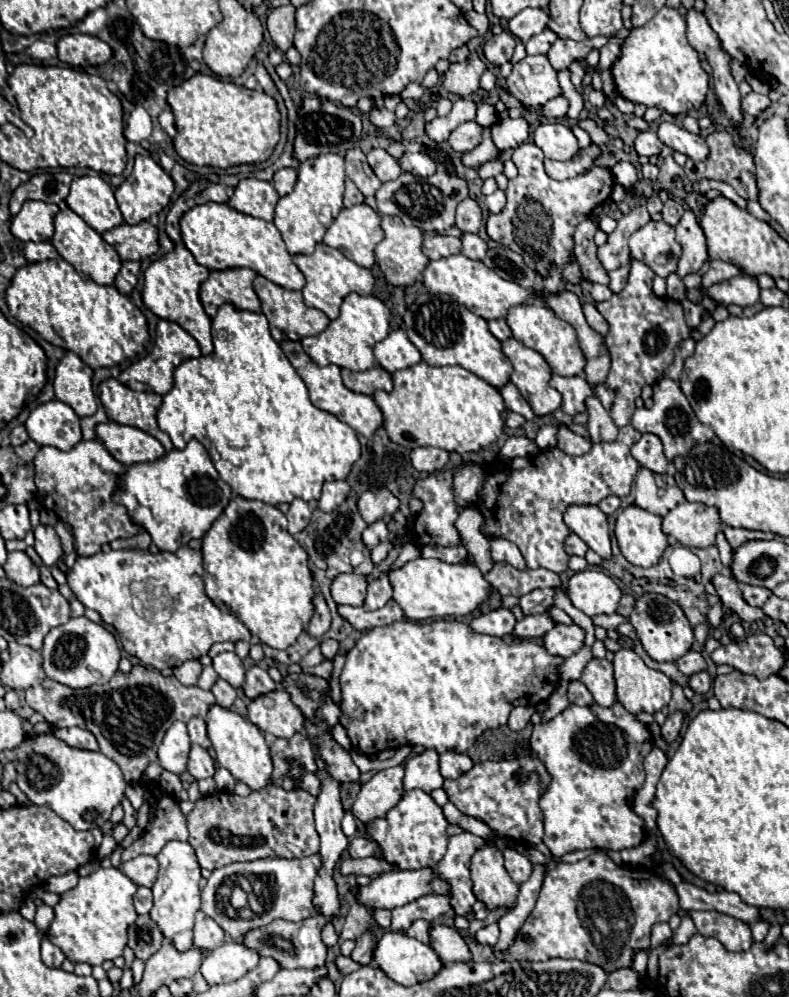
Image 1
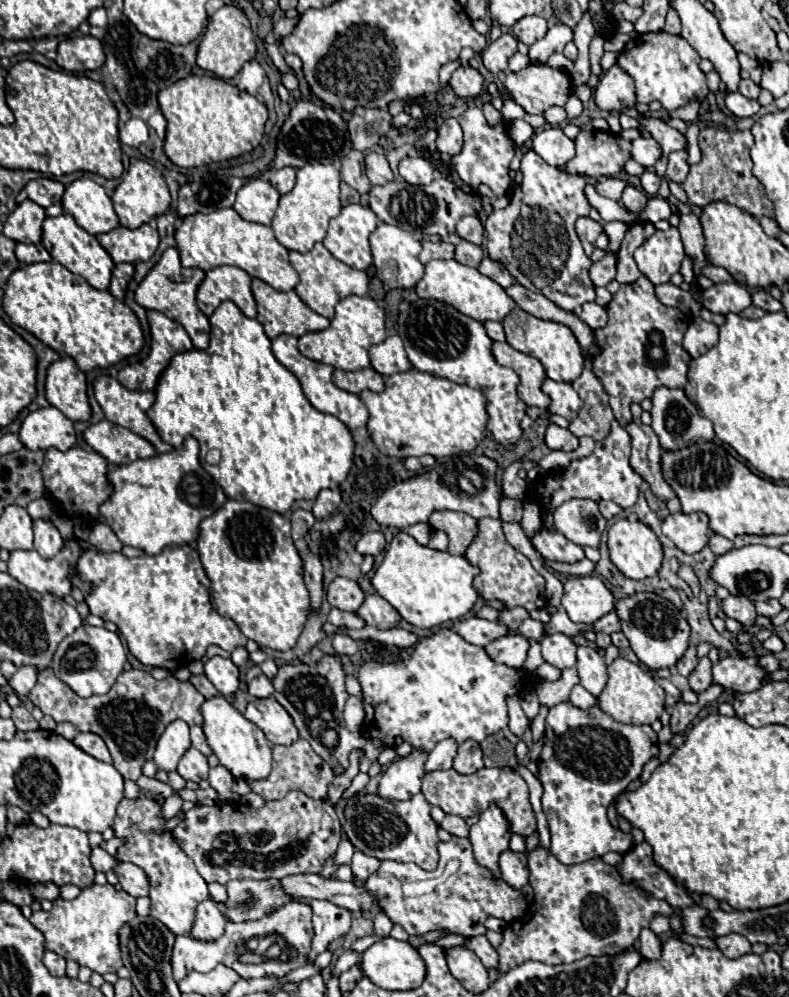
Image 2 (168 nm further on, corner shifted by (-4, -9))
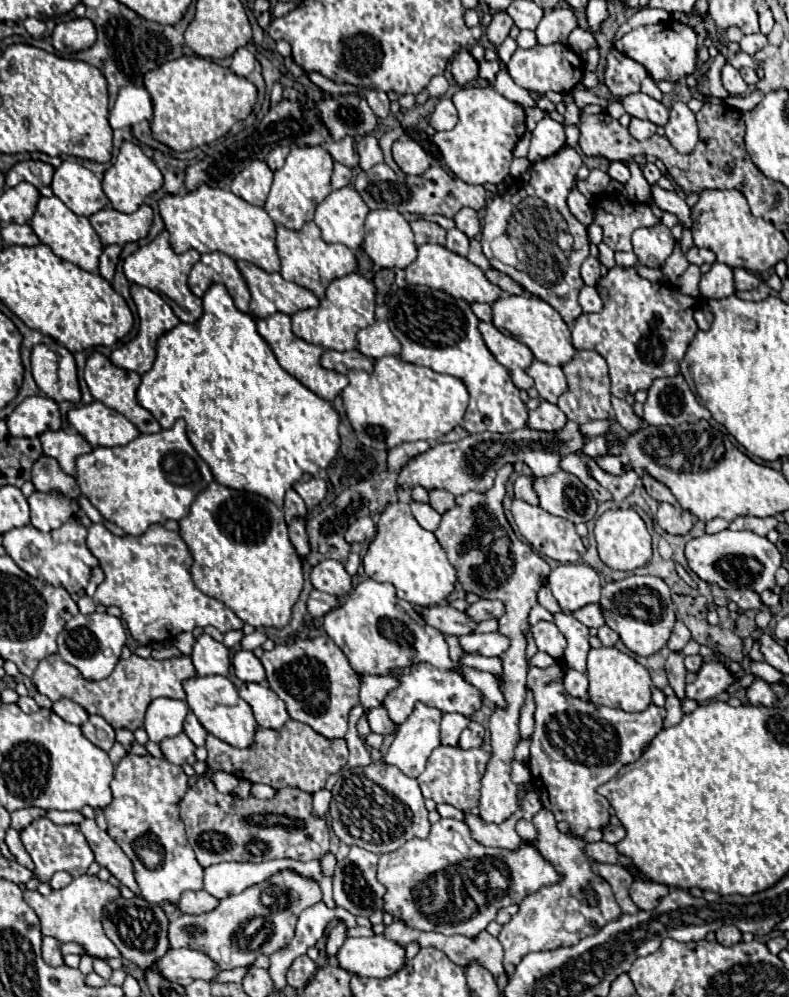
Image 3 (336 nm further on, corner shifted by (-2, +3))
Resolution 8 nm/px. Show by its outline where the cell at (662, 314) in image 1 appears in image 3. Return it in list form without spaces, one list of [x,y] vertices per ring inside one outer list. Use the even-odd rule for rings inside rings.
[[[610,268],[608,274],[598,280],[596,290],[604,300],[604,310],[598,314],[582,314],[574,322],[576,326],[572,328],[572,344],[576,350],[596,350],[604,356],[610,368],[612,394],[624,398],[626,394],[634,394],[636,390],[648,390],[654,378],[676,376],[680,372],[680,362],[686,354],[686,348],[698,332],[696,320],[692,316],[698,298],[686,296],[662,282],[648,282],[640,278],[634,268]]]

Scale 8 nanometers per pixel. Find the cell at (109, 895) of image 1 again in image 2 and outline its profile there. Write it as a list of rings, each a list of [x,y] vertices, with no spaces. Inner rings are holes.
[[[92,884],[80,892],[74,900],[54,900],[52,910],[38,910],[30,916],[30,922],[44,934],[46,950],[56,952],[66,960],[74,960],[92,972],[106,974],[122,968],[120,952],[120,928],[136,916],[136,898],[124,890],[116,890],[112,884]]]

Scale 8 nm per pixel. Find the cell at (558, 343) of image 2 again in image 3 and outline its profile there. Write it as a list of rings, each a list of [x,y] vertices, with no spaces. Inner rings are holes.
[[[504,294],[500,296],[494,304],[492,304],[492,324],[498,330],[506,330],[510,336],[514,336],[518,342],[526,344],[534,358],[552,366],[562,366],[566,362],[572,360],[574,356],[574,346],[572,346],[572,338],[570,338],[570,330],[564,324],[562,316],[544,300],[536,298],[536,296],[528,296],[528,294],[520,294],[520,296],[510,296]]]

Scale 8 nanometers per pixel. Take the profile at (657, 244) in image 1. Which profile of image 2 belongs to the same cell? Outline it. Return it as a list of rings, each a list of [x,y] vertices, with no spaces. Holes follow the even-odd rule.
[[[676,228],[666,232],[656,230],[640,248],[634,252],[634,260],[640,272],[652,280],[652,284],[664,284],[670,280],[672,274],[680,270],[684,260],[682,240]]]

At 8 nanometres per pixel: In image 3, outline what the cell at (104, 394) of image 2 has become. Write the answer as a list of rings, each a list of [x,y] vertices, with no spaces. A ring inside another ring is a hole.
[[[92,352],[86,360],[86,368],[84,368],[84,380],[94,396],[94,400],[102,402],[104,406],[116,410],[118,414],[126,416],[140,432],[160,432],[160,424],[154,420],[154,416],[144,410],[138,400],[136,400],[136,390],[138,390],[138,384],[140,384],[140,376],[136,372],[128,372],[128,370],[122,370],[118,366],[114,366],[104,354],[100,352]]]

